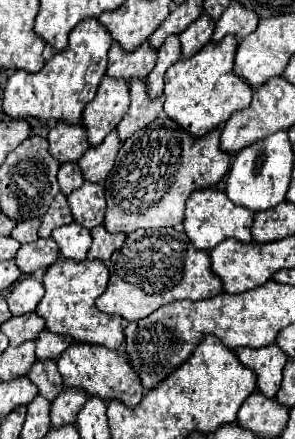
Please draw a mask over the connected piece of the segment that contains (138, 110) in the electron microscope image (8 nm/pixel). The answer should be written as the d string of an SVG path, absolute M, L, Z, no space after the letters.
M133 79L129 83L129 91L131 91L131 105L129 111L125 113L123 121L117 125L117 133L121 143L125 139L129 139L135 131L147 127L151 121L155 121L159 117L159 113L163 111L163 97L157 99L147 99L147 85L139 79Z

